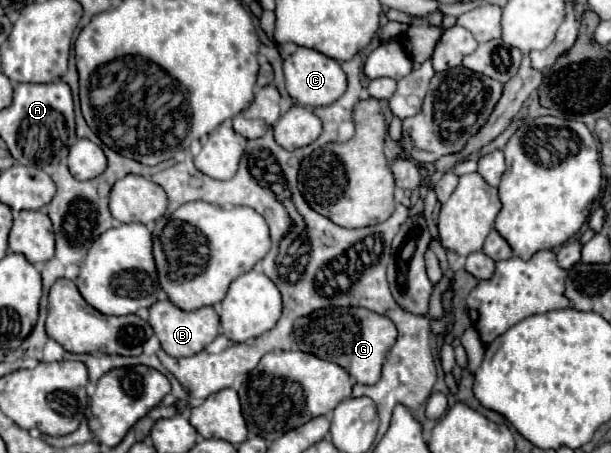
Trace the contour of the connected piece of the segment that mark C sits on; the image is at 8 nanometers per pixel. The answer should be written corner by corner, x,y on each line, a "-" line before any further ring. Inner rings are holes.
299,46
289,58
285,58
283,72
285,72
285,86
287,86
289,96
293,96
303,106
313,106
313,108
327,106
335,102
337,98
341,98
343,92
347,90
347,78
339,62
311,48

